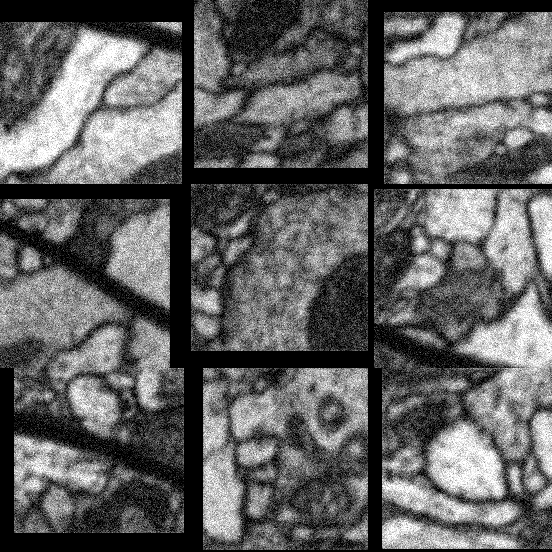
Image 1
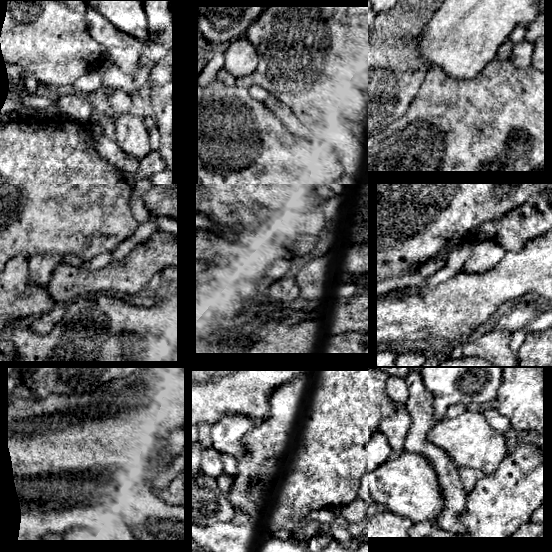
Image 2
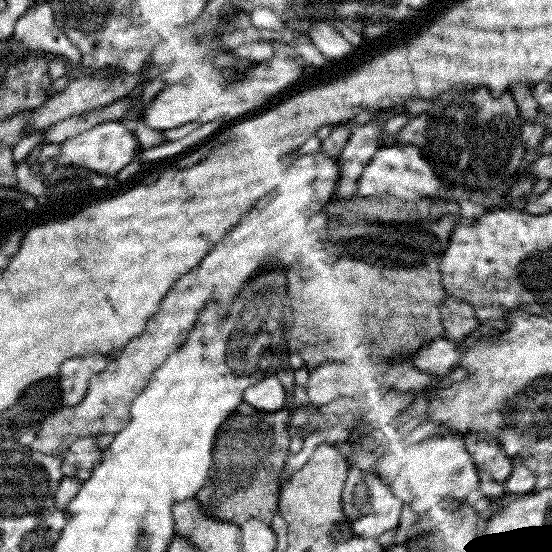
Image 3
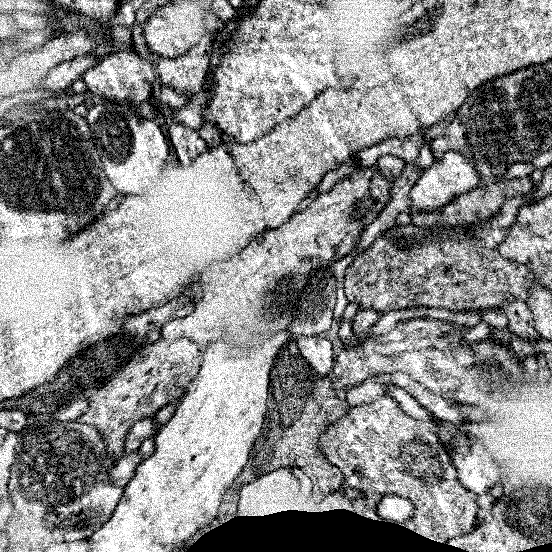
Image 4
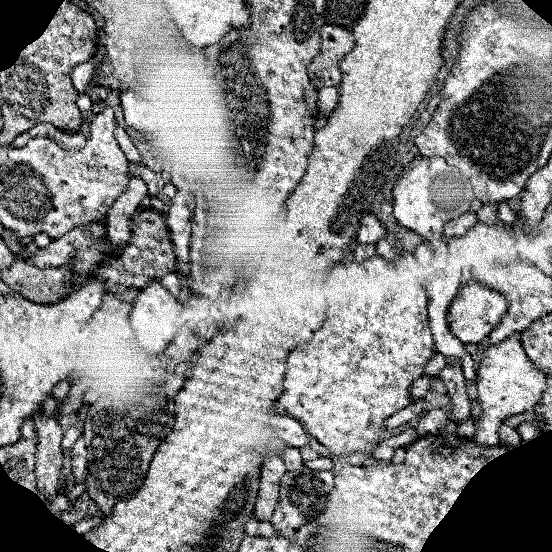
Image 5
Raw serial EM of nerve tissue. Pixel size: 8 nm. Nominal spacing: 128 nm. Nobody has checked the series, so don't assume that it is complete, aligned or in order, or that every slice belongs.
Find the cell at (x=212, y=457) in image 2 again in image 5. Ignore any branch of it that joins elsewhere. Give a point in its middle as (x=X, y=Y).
(x=292, y=457)

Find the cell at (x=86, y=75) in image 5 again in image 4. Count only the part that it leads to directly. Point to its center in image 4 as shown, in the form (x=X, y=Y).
(x=357, y=394)

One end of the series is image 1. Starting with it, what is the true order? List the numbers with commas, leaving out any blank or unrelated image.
1, 3, 4, 5, 2

